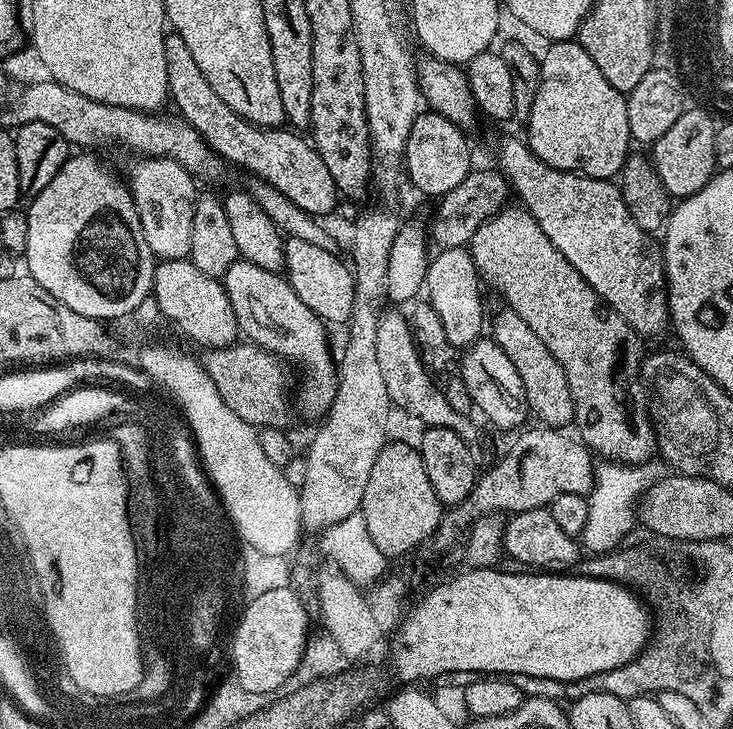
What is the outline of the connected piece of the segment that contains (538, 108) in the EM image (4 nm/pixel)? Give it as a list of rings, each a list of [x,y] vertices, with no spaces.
[[[575,39],[557,40],[547,45],[544,56],[540,60],[540,85],[538,86],[538,94],[534,98],[534,106],[528,111],[528,119],[526,127],[528,127],[528,136],[526,135],[526,143],[530,151],[536,155],[539,160],[546,162],[546,166],[557,168],[563,172],[579,172],[581,176],[589,176],[590,178],[598,178],[599,180],[612,180],[619,177],[620,171],[624,169],[624,161],[630,155],[628,144],[633,143],[630,134],[630,118],[628,117],[628,102],[625,93],[614,90],[614,86],[610,86],[610,82],[606,82],[606,78],[602,78],[602,70],[598,70],[594,58],[590,58],[590,54],[586,54],[586,50]]]

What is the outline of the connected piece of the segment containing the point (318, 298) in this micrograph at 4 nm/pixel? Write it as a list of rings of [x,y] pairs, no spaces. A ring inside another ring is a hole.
[[[287,237],[284,242],[283,275],[288,285],[302,298],[305,306],[310,306],[314,314],[324,321],[325,325],[347,325],[354,310],[355,278],[353,269],[343,264],[335,256],[332,248],[314,246],[314,242],[306,242],[302,238]]]

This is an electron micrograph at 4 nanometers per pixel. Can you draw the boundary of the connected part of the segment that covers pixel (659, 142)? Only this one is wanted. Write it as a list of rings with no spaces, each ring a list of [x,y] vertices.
[[[685,107],[684,113],[658,138],[650,148],[650,159],[656,168],[662,186],[666,186],[669,196],[683,198],[690,194],[698,194],[706,182],[710,182],[717,171],[714,158],[714,138],[716,137],[717,121],[712,121],[708,112],[700,108]]]

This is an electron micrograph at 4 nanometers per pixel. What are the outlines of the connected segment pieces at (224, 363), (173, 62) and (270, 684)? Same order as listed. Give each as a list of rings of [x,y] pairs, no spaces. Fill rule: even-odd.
[[[237,342],[228,344],[224,348],[209,348],[203,353],[202,363],[206,374],[214,381],[214,387],[218,394],[222,394],[222,402],[242,418],[242,422],[251,424],[253,428],[283,428],[289,427],[288,423],[294,416],[294,404],[290,399],[290,388],[288,392],[288,372],[285,361],[275,356],[273,352],[267,352],[264,348],[259,348],[257,344],[251,342]]]
[[[175,34],[165,35],[166,78],[168,79],[168,95],[183,120],[200,135],[209,148],[229,165],[237,164],[245,168],[249,177],[265,180],[278,194],[286,194],[294,206],[311,216],[320,217],[334,211],[338,205],[338,193],[334,186],[334,178],[330,178],[330,170],[326,170],[326,162],[317,154],[315,147],[307,139],[304,140],[299,131],[287,127],[260,128],[251,124],[246,118],[234,114],[214,90],[210,90],[210,82],[198,65],[194,63],[186,42]]]
[[[292,586],[256,592],[253,597],[245,606],[232,636],[232,668],[236,671],[234,679],[246,691],[267,697],[268,692],[279,693],[279,688],[291,681],[303,658],[310,639],[308,608]]]

